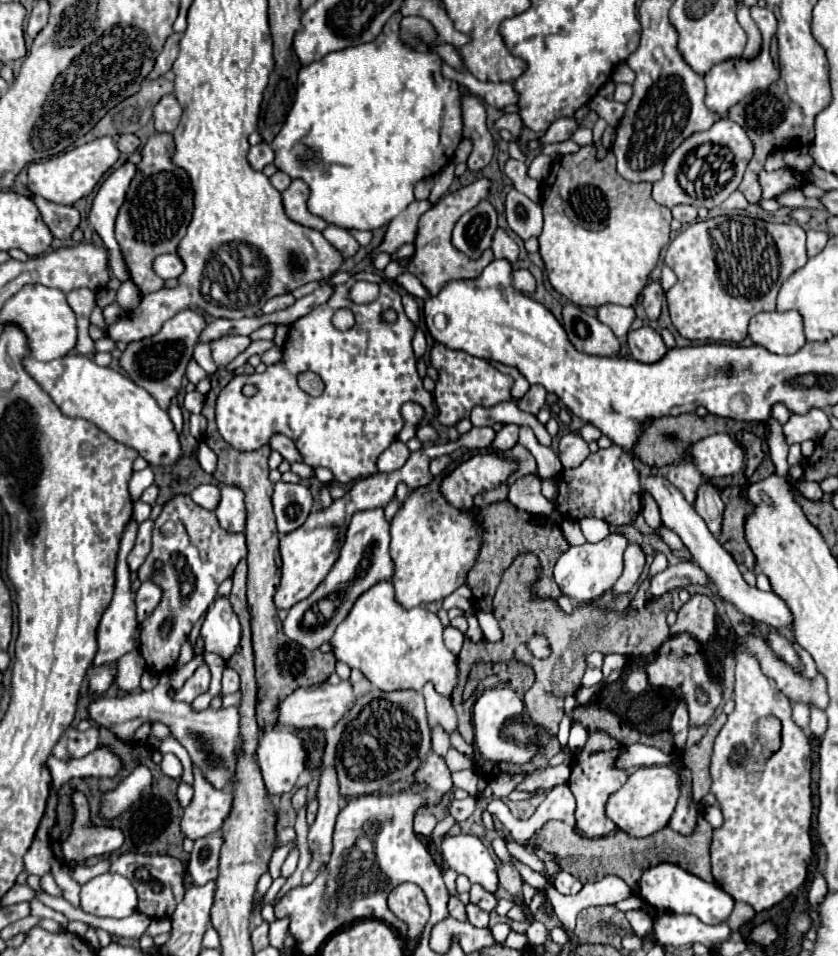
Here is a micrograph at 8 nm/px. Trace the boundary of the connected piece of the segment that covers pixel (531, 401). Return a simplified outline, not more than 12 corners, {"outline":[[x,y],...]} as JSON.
{"outline":[[532,385],[516,401],[518,409],[536,415],[546,399],[542,385]]}

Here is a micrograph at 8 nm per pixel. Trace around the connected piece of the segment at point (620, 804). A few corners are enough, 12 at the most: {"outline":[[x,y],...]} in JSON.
{"outline":[[666,765],[640,767],[606,817],[632,837],[665,827],[679,797]]}

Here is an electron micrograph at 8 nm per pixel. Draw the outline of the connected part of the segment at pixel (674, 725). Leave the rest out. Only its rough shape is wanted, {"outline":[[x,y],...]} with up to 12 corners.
{"outline":[[678,703],[670,729],[674,731],[674,753],[682,755],[688,735],[688,709]]}

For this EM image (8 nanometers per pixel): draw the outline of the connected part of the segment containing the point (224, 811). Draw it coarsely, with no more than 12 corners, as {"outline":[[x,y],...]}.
{"outline":[[194,769],[194,799],[182,833],[200,839],[222,827],[232,791],[216,791]]}

